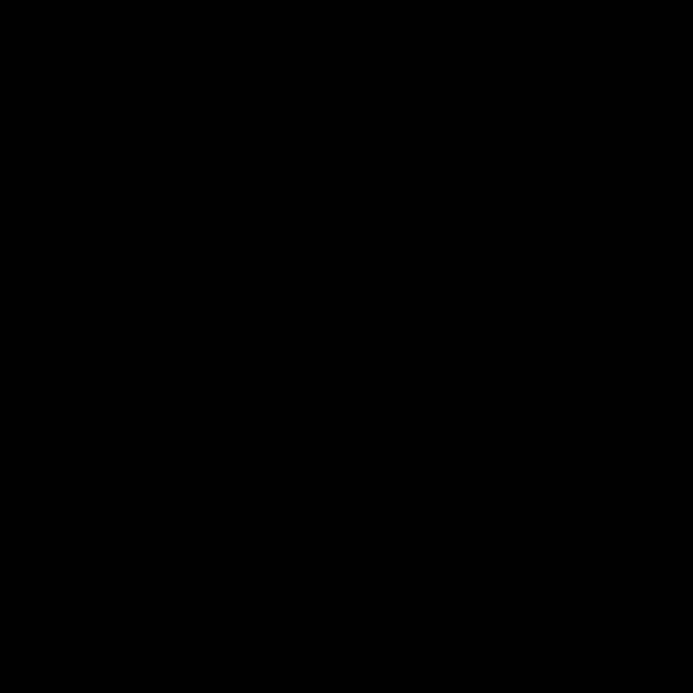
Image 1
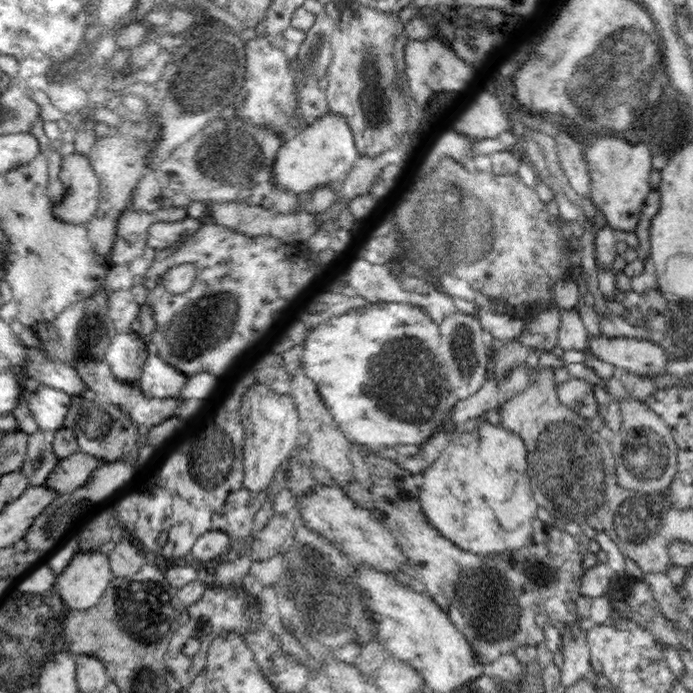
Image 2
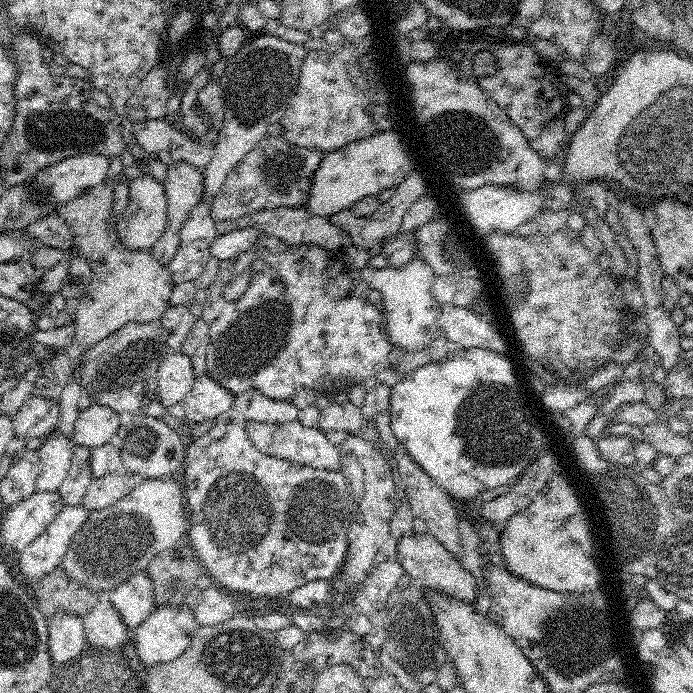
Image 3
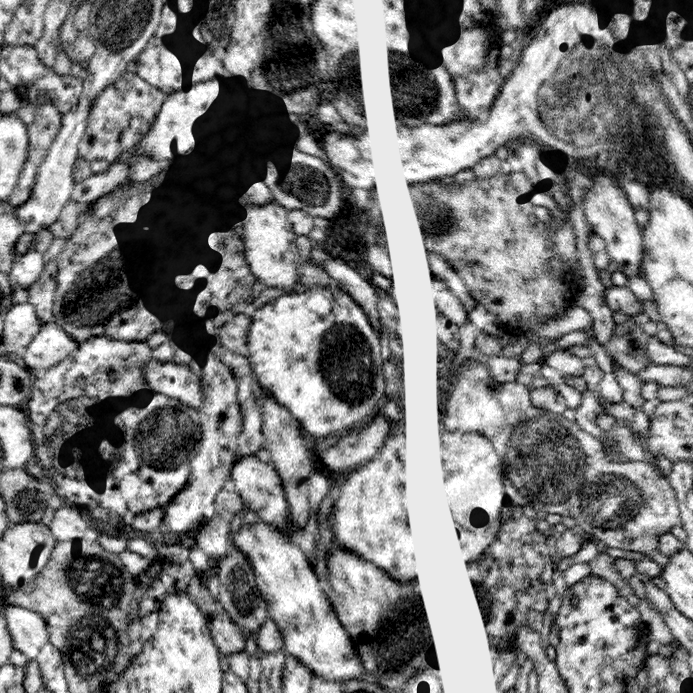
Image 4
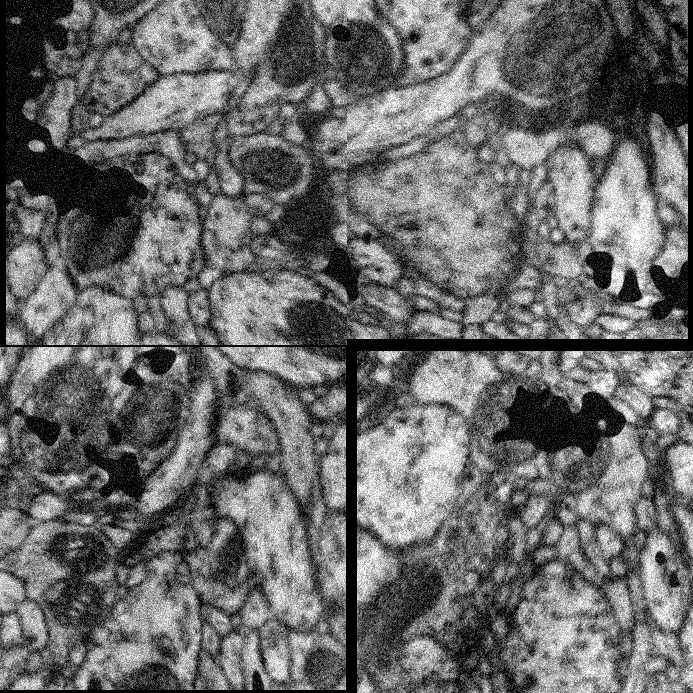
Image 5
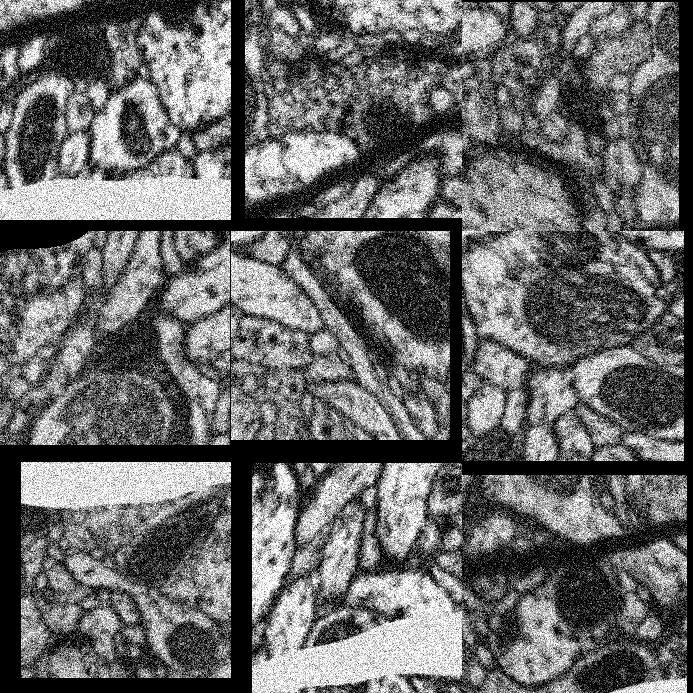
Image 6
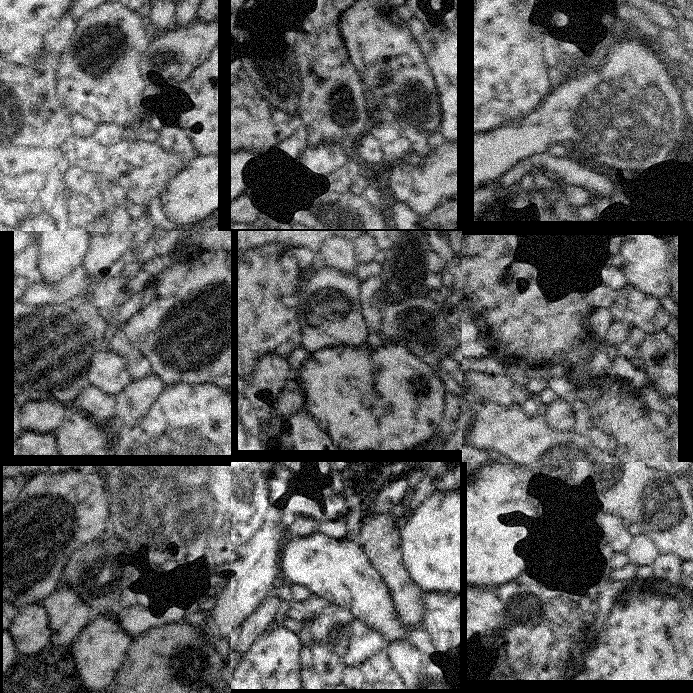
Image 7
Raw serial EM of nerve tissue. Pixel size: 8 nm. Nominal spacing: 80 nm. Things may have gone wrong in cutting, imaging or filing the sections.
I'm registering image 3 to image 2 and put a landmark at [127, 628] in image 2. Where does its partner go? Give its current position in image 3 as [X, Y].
[217, 671]

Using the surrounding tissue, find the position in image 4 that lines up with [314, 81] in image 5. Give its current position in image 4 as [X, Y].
[315, 96]

